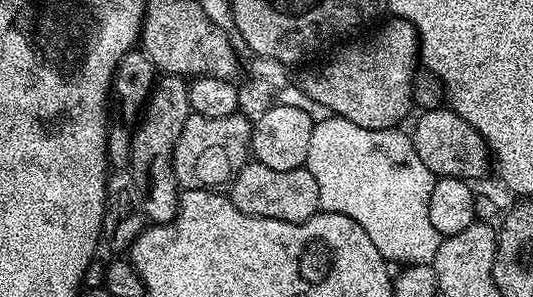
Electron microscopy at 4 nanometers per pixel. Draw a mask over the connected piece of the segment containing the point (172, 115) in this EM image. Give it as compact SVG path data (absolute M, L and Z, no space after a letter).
M168 74L162 75L160 79L156 81L155 87L149 94L149 99L139 117L136 121L135 127L132 129L133 141L131 142L131 150L133 153L129 155L129 168L133 174L133 181L135 186L139 190L139 194L145 199L145 219L153 224L169 224L177 216L177 205L179 203L179 185L175 178L175 170L173 169L173 151L177 145L177 139L179 134L183 130L183 122L191 115L191 109L189 107L189 86L188 83L180 76L170 76Z

